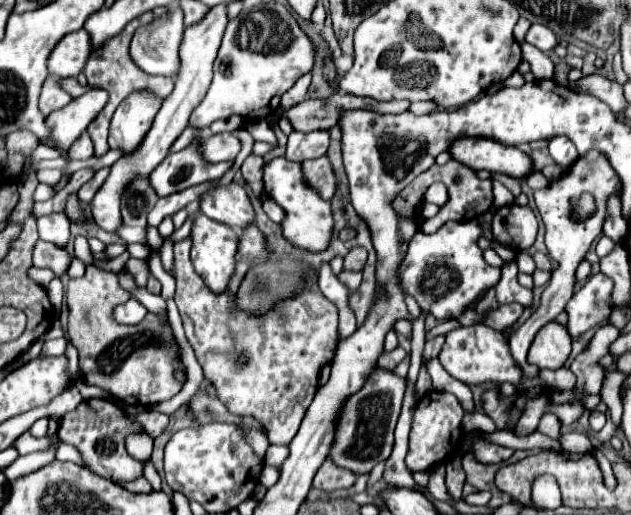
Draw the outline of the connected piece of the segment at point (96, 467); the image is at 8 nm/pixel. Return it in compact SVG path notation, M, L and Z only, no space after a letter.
M109 399L81 401L75 411L63 415L59 421L59 439L75 445L87 467L105 479L137 479L143 475L143 463L135 461L125 449L125 437L133 431L143 431L143 427Z

